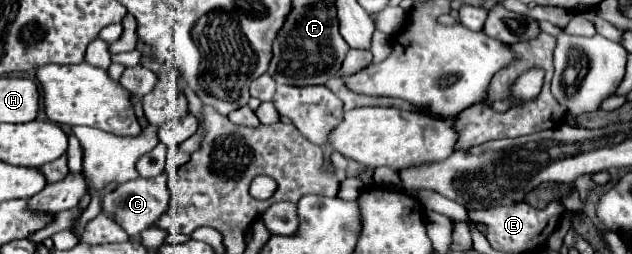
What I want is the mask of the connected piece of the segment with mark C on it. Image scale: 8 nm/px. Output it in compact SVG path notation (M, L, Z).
M157 175L153 179L133 179L127 183L121 183L115 191L105 193L101 207L107 215L111 215L131 237L139 235L143 229L155 225L155 219L159 219L159 215L163 215L163 211L167 211L167 203L171 201L171 193L167 187L167 175Z

